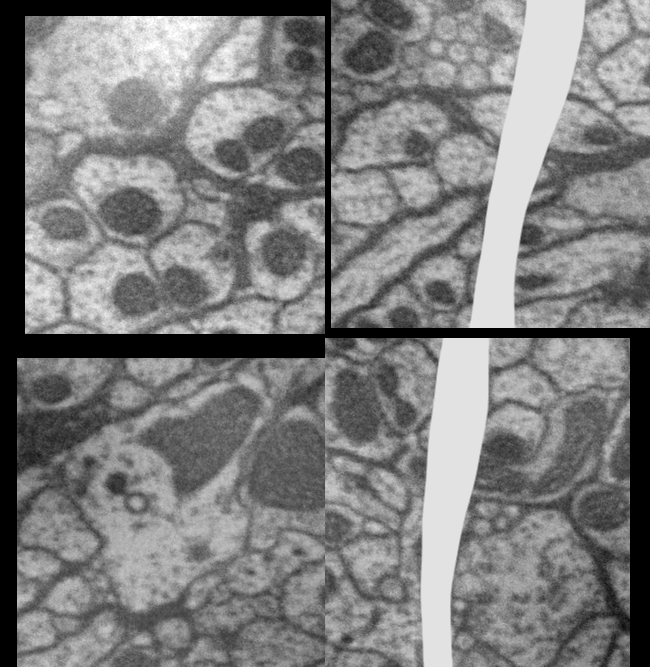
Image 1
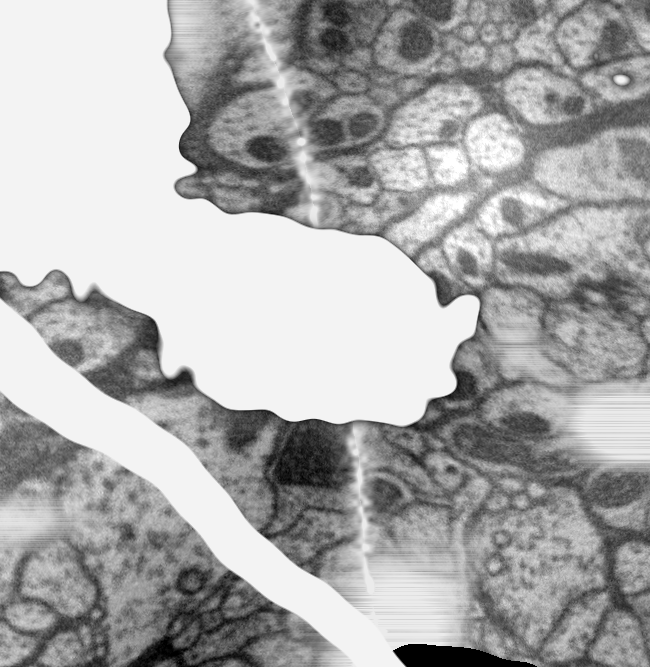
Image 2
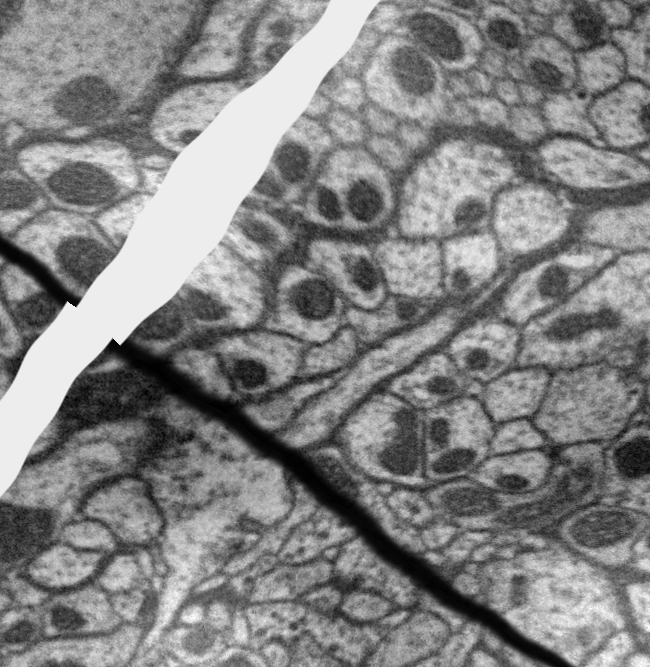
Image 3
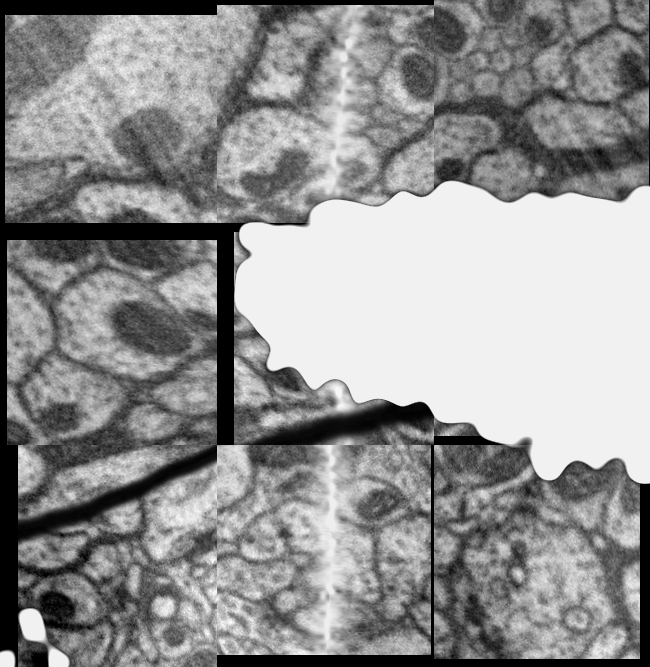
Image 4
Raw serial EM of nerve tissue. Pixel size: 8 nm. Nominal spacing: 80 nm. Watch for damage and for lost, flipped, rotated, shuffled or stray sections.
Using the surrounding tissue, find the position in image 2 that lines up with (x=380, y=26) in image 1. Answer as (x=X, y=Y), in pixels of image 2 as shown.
(x=418, y=17)

